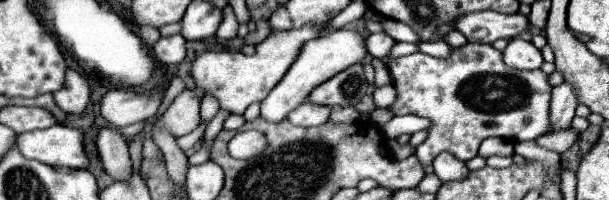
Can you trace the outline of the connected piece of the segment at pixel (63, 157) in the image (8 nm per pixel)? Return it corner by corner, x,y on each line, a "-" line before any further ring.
54,124
46,130
32,130
16,138
26,158
60,168
88,168
90,160
84,150
84,134
78,128

